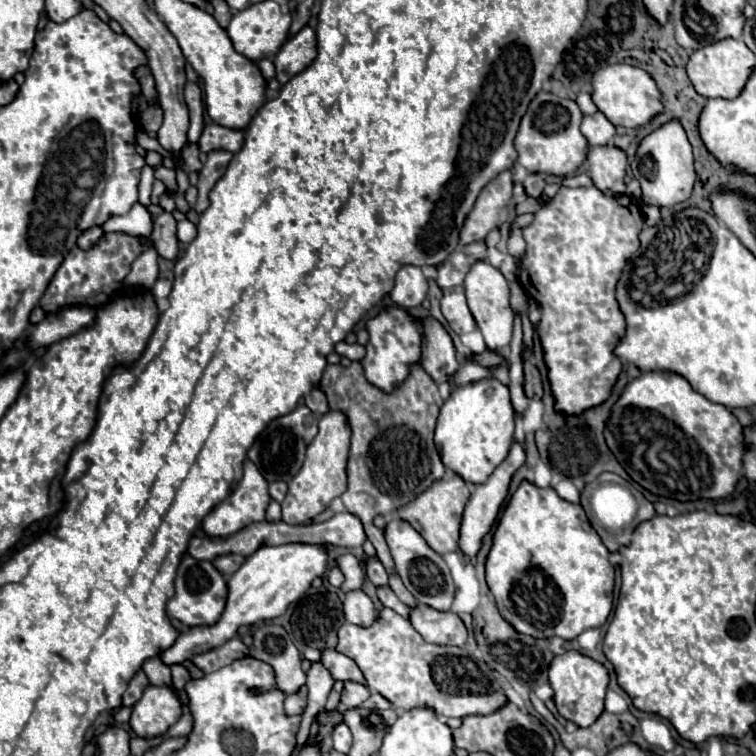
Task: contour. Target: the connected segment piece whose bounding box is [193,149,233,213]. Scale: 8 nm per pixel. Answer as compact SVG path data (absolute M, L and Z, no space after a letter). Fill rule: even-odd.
M223 149L207 153L207 161L205 161L203 169L199 171L199 183L197 183L199 197L197 197L197 203L193 207L197 213L203 213L209 207L209 197L207 195L213 189L213 185L223 177L231 157L233 157L233 153L223 151Z

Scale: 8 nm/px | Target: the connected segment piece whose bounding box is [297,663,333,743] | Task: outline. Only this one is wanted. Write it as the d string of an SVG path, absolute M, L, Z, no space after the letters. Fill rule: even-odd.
M313 663L311 669L307 671L307 707L305 713L301 715L301 727L297 735L299 743L307 741L311 723L317 717L317 711L325 707L331 687L333 687L333 677L329 675L329 671L325 671L325 667L321 667L319 663Z

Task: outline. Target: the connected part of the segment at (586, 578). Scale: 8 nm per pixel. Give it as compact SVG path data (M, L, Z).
M523 481L511 495L493 533L485 573L501 617L525 635L575 639L585 629L601 627L613 609L613 565L609 563L609 551L591 527L583 507L561 499L553 487L541 489Z

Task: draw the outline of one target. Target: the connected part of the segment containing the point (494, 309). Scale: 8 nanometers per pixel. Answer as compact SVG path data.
M473 263L473 267L469 269L469 273L465 277L465 297L467 297L469 309L479 325L479 331L485 337L487 347L493 347L495 351L505 349L513 335L515 315L509 305L509 285L507 285L507 279L503 277L503 273L489 263Z

